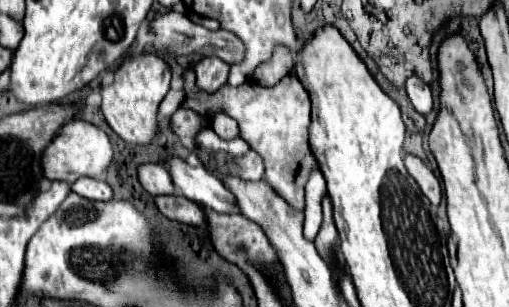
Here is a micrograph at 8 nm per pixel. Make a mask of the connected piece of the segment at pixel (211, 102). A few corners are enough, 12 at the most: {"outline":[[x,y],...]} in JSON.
{"outline":[[295,73],[203,95],[183,107],[225,111],[265,161],[265,181],[297,211],[319,163],[311,99]]}

